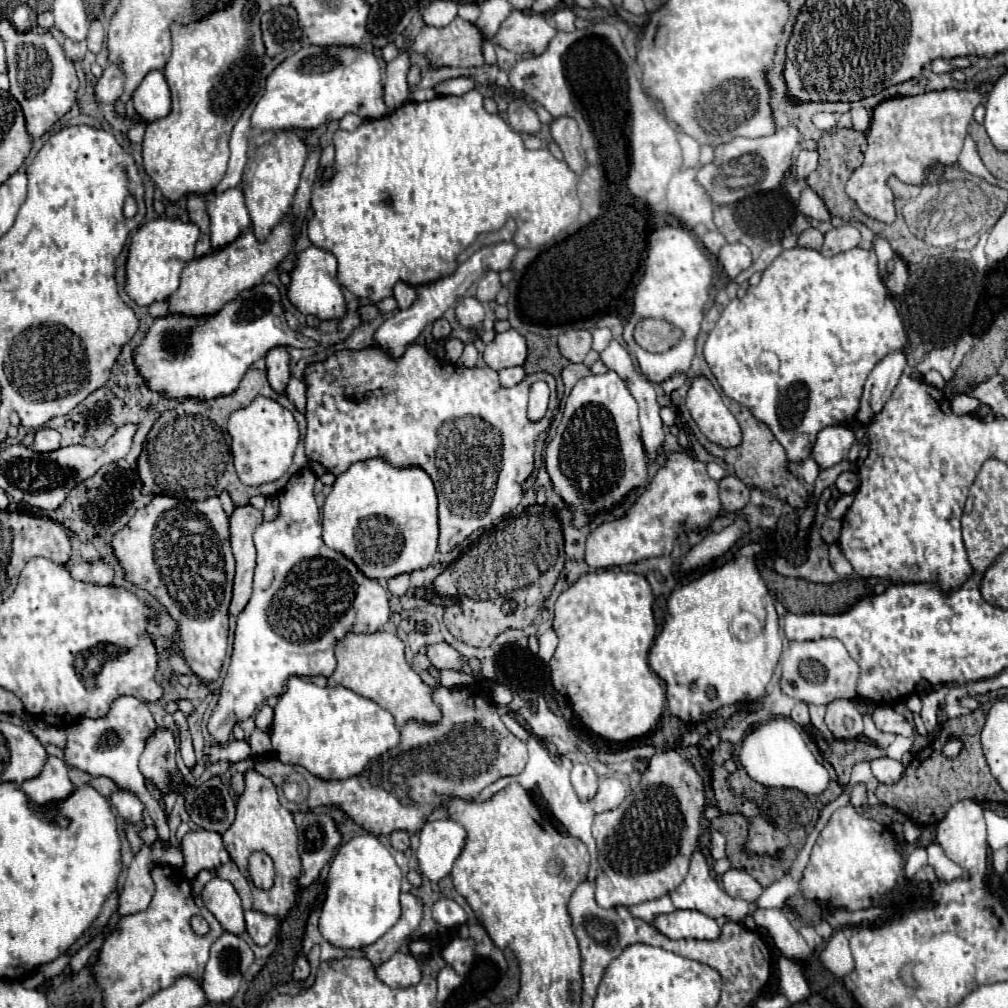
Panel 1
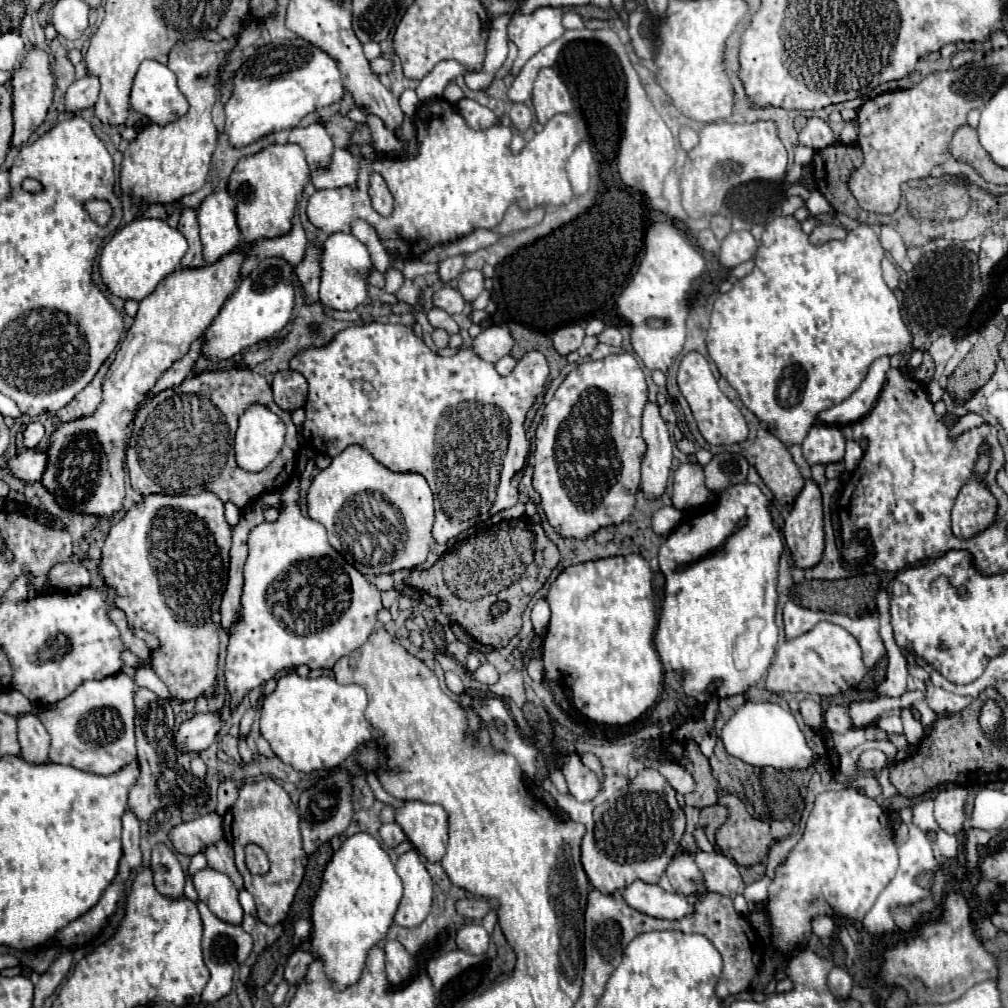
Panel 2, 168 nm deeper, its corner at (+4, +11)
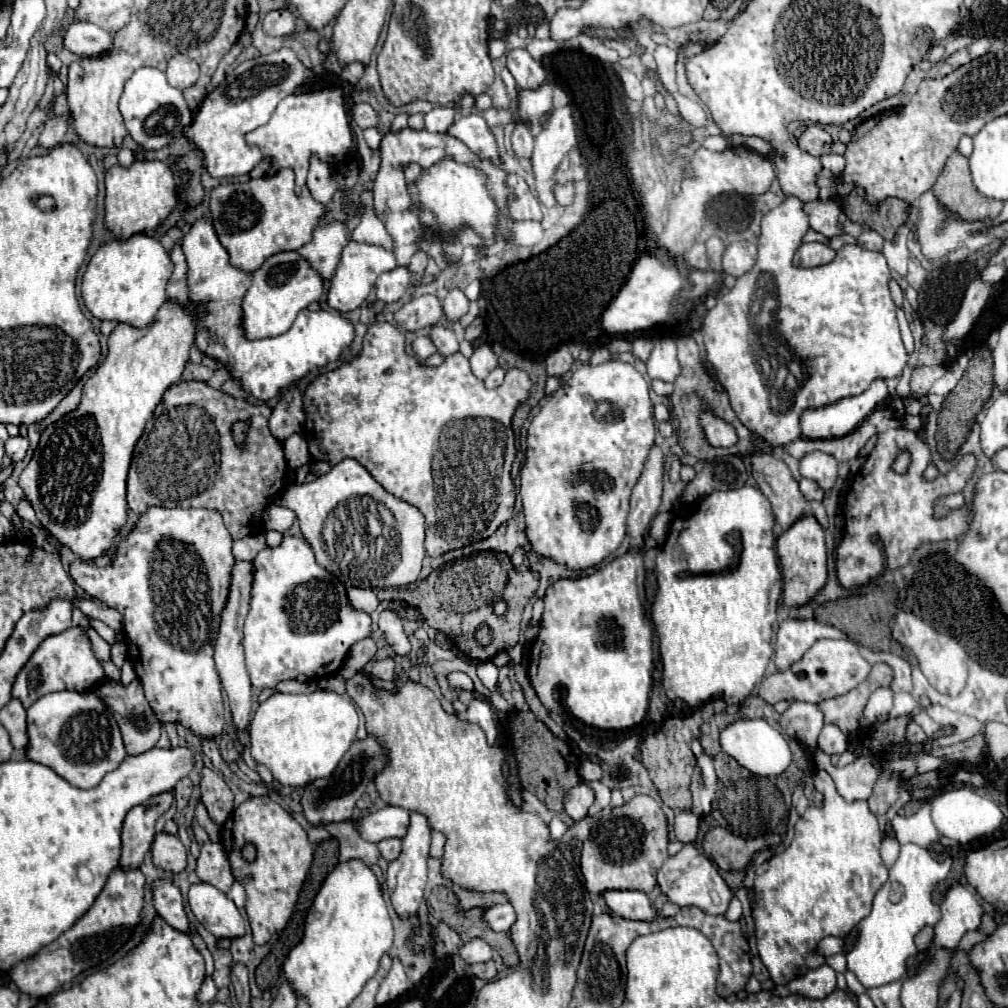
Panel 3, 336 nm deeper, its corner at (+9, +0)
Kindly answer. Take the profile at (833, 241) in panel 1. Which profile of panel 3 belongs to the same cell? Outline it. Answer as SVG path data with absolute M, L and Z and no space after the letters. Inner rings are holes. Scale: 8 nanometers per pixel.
M803 243L793 257L793 265L797 267L817 267L831 263L835 259L835 251L823 243Z

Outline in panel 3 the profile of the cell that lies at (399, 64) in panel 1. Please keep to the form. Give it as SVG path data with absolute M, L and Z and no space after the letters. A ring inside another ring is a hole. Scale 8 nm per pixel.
M356 103L352 106L353 121L361 128L377 127L379 117L377 112L368 103Z

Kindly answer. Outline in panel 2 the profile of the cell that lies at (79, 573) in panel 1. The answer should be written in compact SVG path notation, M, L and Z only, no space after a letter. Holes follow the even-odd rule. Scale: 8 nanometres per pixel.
M74 562L56 564L48 572L48 582L46 582L46 586L62 588L62 590L76 590L88 584L90 584L90 572L82 564L74 564Z

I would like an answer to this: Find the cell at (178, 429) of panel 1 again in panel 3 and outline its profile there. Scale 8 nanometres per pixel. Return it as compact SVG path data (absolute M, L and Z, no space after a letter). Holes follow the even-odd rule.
M183 381L179 385L173 385L165 391L163 401L157 405L155 415L149 419L145 433L141 435L131 469L127 479L127 503L129 509L137 515L143 515L151 505L159 507L205 507L205 509L217 509L233 539L243 539L247 535L257 535L263 529L255 529L261 525L263 511L271 505L271 501L281 495L285 485L285 473L287 473L287 461L283 457L283 445L269 433L267 419L271 415L271 409L267 405L251 405L243 399L233 399L221 391L211 389L203 381ZM243 419L249 421L251 427L247 431L245 445L237 445L231 435L231 423Z

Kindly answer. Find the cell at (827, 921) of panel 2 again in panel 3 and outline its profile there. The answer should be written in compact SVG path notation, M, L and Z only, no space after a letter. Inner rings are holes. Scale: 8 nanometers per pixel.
M825 937L825 939L819 943L817 951L819 951L821 955L825 955L825 957L835 955L835 953L841 953L841 951L843 951L843 941L841 941L839 937Z

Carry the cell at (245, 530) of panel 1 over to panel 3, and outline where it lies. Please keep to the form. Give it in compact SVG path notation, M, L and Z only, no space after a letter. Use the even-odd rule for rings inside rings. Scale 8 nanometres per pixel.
M237 561L233 567L229 601L221 615L221 625L219 625L219 633L217 633L217 641L215 641L215 665L217 665L221 683L229 697L233 725L239 731L245 731L251 721L251 683L249 683L249 673L245 669L245 657L243 657L243 621L249 611L251 583L253 583L253 565L245 563L245 561Z

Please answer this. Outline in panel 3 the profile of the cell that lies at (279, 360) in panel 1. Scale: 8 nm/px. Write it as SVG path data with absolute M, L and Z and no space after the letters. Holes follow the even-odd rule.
M291 387L281 395L279 403L275 405L269 417L269 429L283 443L289 435L303 431L303 421L305 421L303 397L297 387Z

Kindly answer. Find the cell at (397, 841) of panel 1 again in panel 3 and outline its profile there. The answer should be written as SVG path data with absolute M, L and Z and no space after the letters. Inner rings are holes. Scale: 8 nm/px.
M383 839L379 843L379 851L387 861L395 861L401 853L401 841L399 839Z

